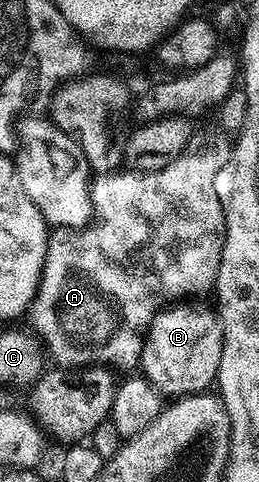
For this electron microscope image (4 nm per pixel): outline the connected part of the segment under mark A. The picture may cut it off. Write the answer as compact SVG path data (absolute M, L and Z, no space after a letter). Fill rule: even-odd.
M206 127L195 130L194 136L188 141L184 153L159 171L132 171L123 170L121 173L102 173L93 180L90 189L90 200L94 203L94 218L81 230L73 227L60 227L49 232L46 241L46 260L42 276L38 282L38 288L34 294L34 299L30 303L28 312L29 326L34 335L41 340L41 346L48 352L49 358L55 359L57 366L62 369L81 369L91 365L109 365L111 368L119 367L122 373L130 371L139 366L142 362L142 341L144 332L150 325L150 320L154 318L159 310L158 294L162 294L166 301L178 301L189 291L210 291L214 282L218 280L218 270L220 269L220 253L224 249L224 237L226 236L226 222L224 221L224 209L220 205L220 197L216 193L216 173L228 161L232 139L226 131Z

